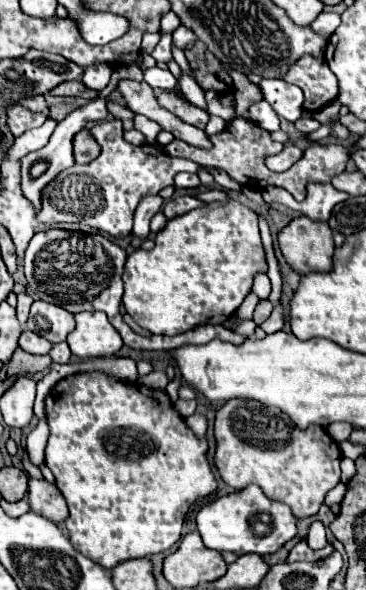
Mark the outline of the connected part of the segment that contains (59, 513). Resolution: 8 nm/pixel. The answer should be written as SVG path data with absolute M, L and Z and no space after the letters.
M30 478L28 484L30 484L28 488L30 510L44 516L46 520L52 520L56 526L62 526L66 522L68 508L60 490L54 484L48 484L46 480Z

